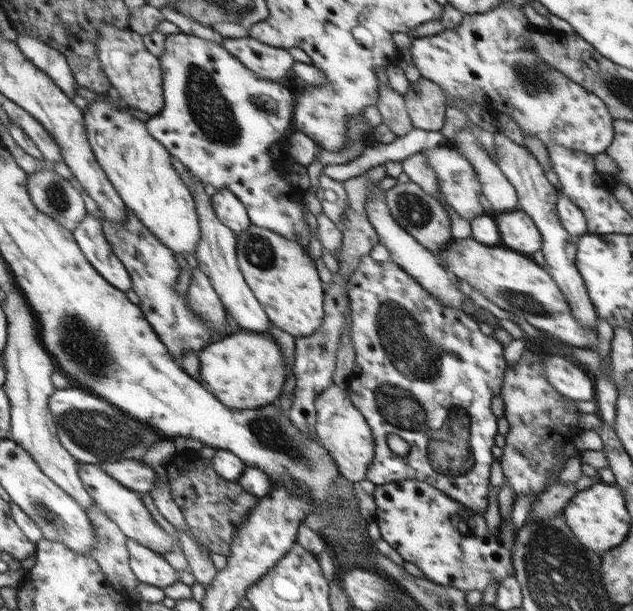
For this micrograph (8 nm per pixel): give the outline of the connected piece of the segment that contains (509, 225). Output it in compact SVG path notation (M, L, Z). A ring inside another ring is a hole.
M516 209L514 213L501 213L495 218L506 248L529 256L540 251L543 236L527 212Z

